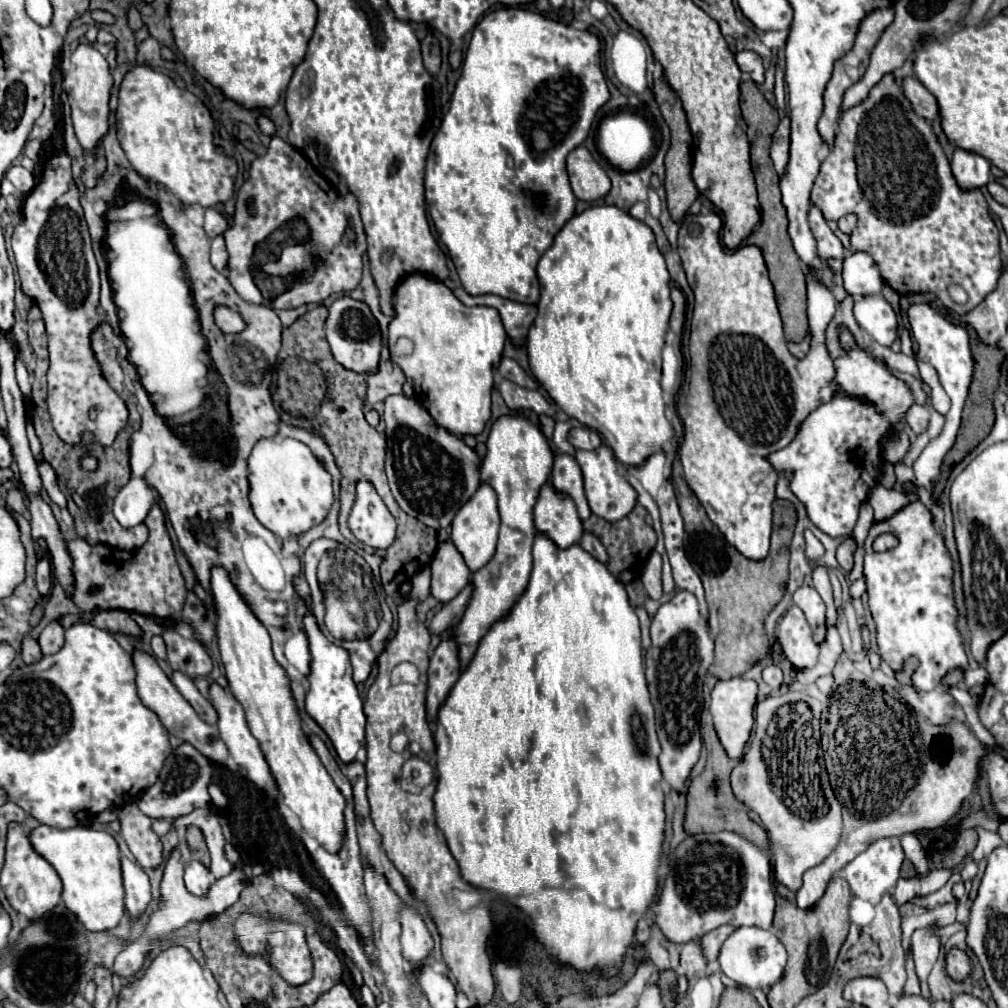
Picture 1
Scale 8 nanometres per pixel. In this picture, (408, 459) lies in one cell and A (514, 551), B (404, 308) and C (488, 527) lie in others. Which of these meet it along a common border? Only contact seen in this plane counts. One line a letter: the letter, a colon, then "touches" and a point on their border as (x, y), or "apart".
A: touches (479, 470)
B: touches (433, 419)
C: touches (466, 502)

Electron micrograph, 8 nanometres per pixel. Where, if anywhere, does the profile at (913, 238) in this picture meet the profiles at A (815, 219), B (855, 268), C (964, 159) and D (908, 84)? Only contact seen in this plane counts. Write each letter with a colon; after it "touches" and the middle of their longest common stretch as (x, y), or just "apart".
A: touches (820, 211)
B: touches (873, 260)
C: touches (957, 183)
D: touches (911, 105)

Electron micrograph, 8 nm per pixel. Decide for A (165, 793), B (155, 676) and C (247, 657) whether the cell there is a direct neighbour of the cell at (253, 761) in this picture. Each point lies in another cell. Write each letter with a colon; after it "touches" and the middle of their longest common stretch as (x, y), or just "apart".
A: apart
B: touches (223, 741)
C: touches (251, 732)

